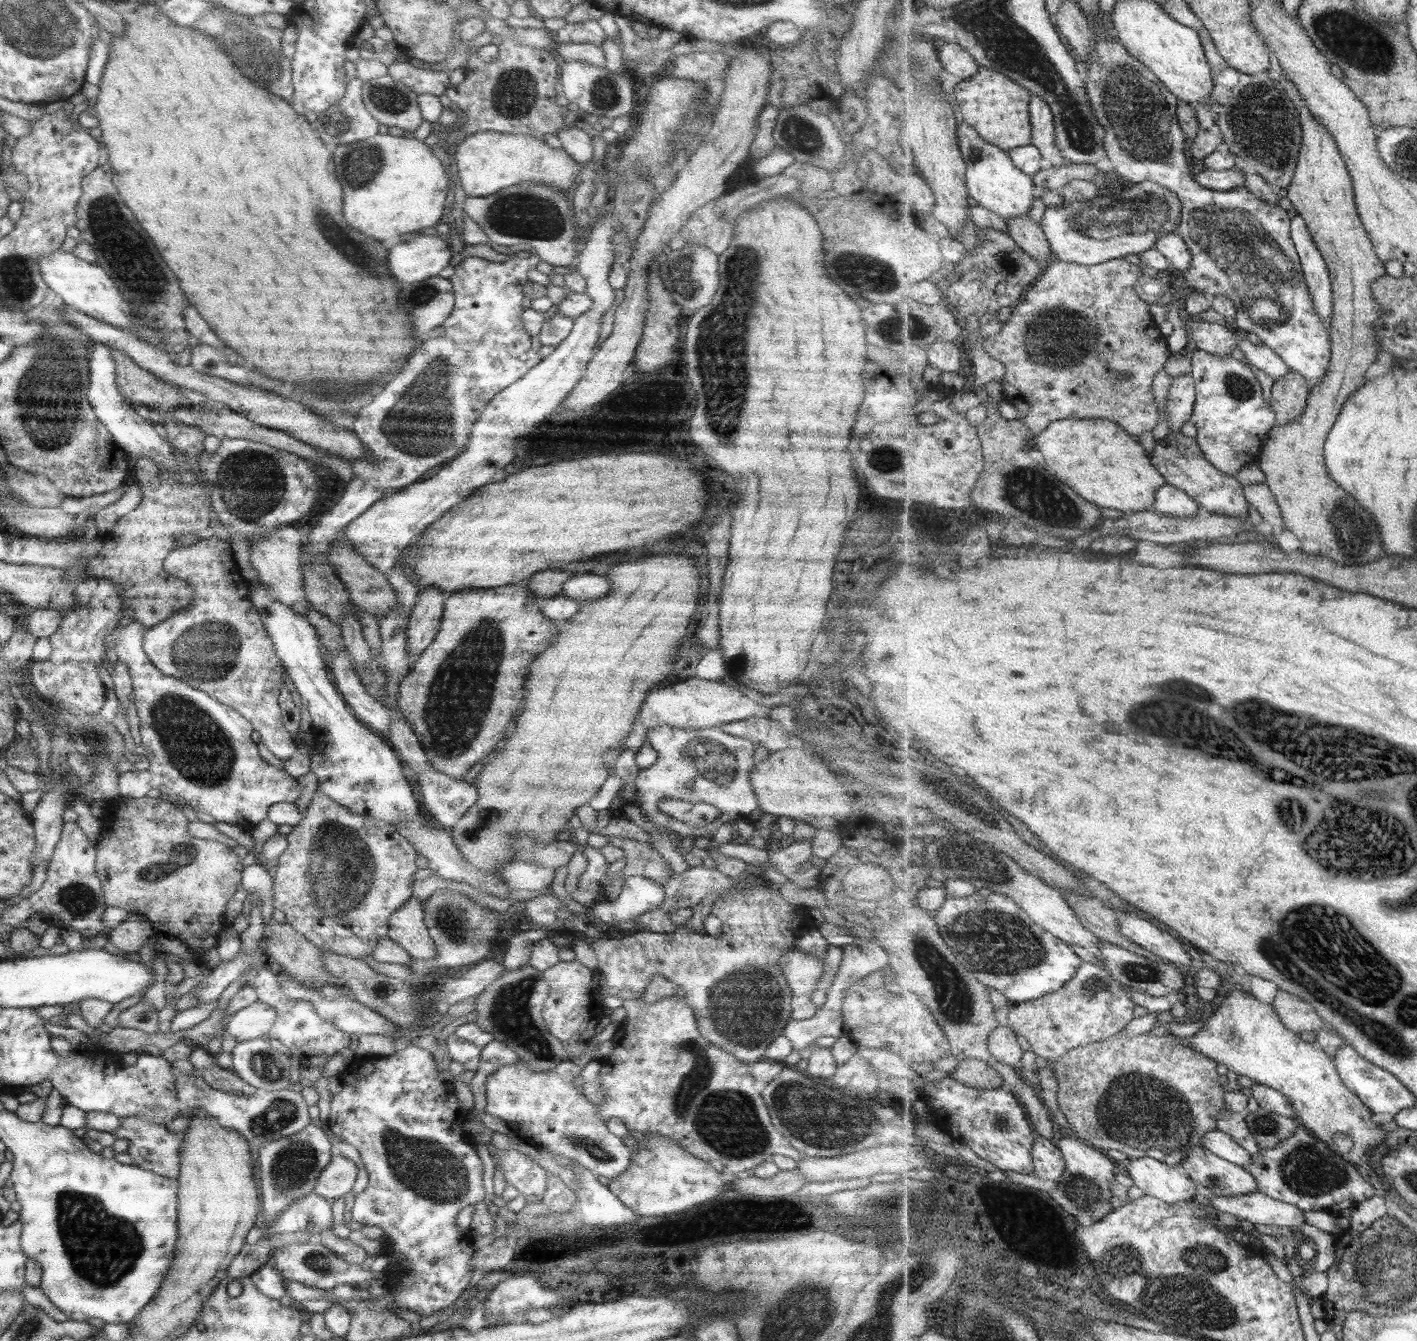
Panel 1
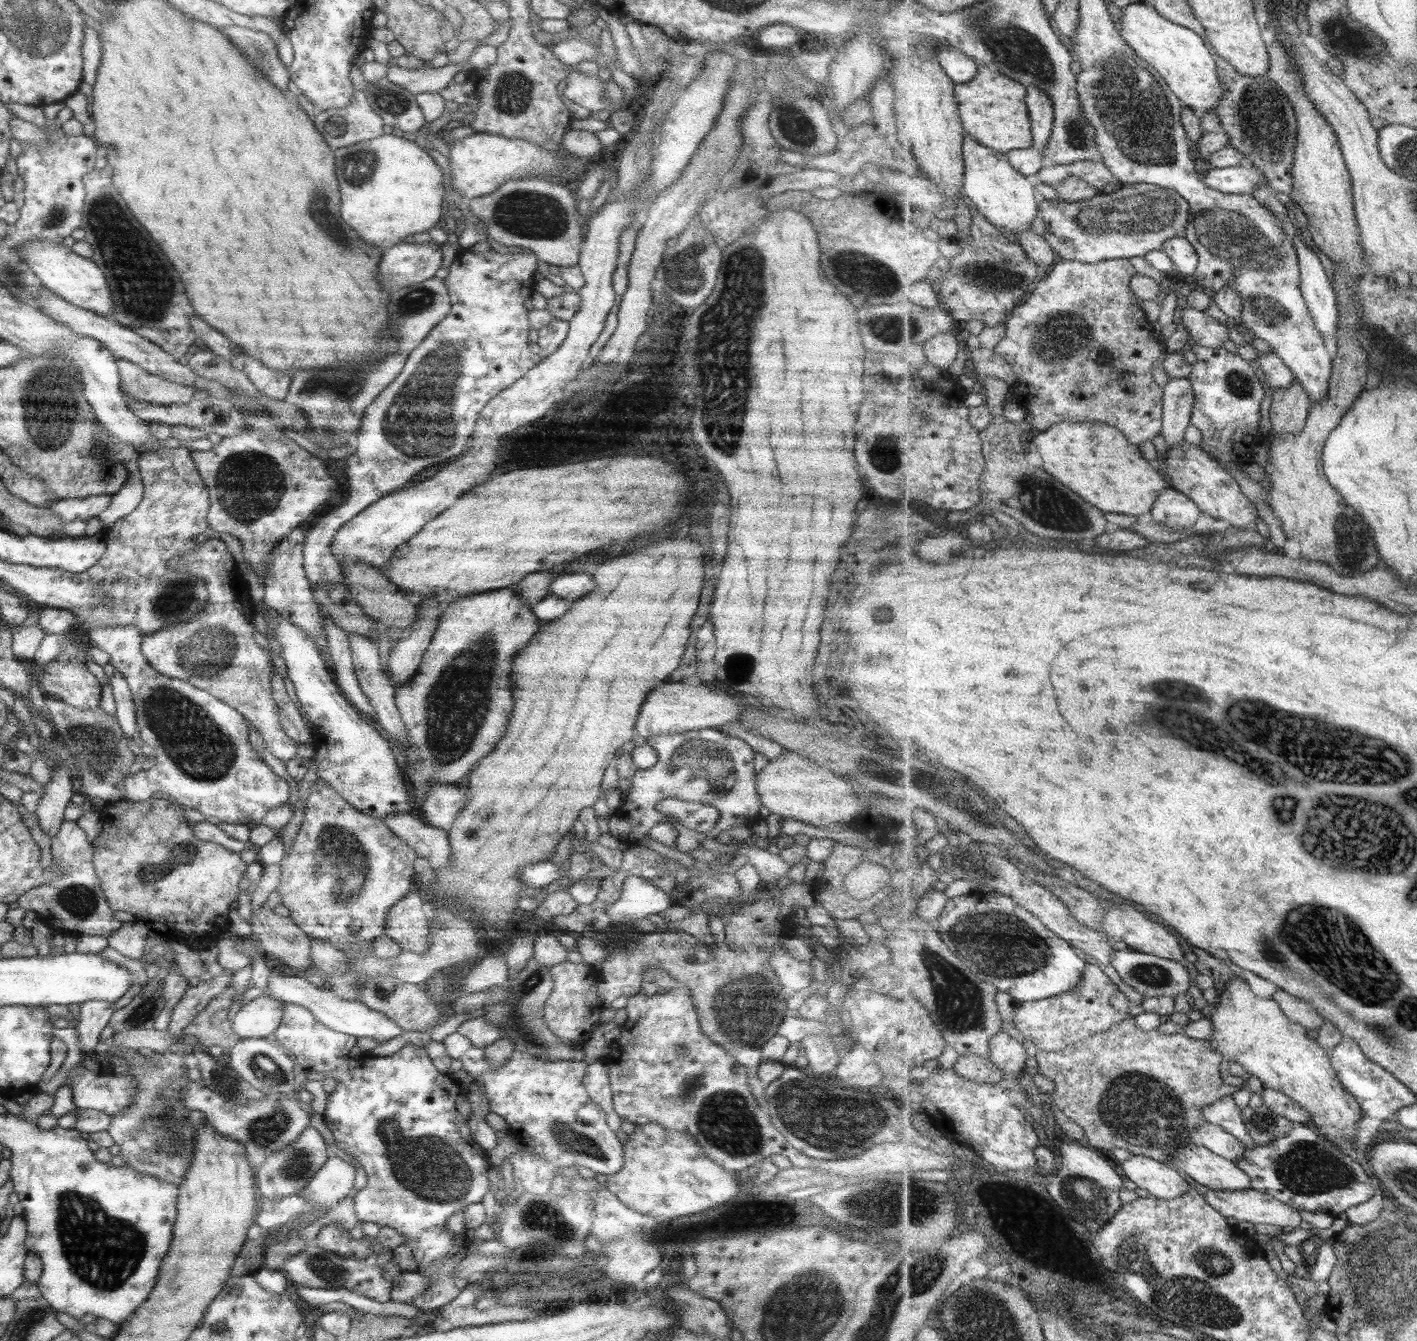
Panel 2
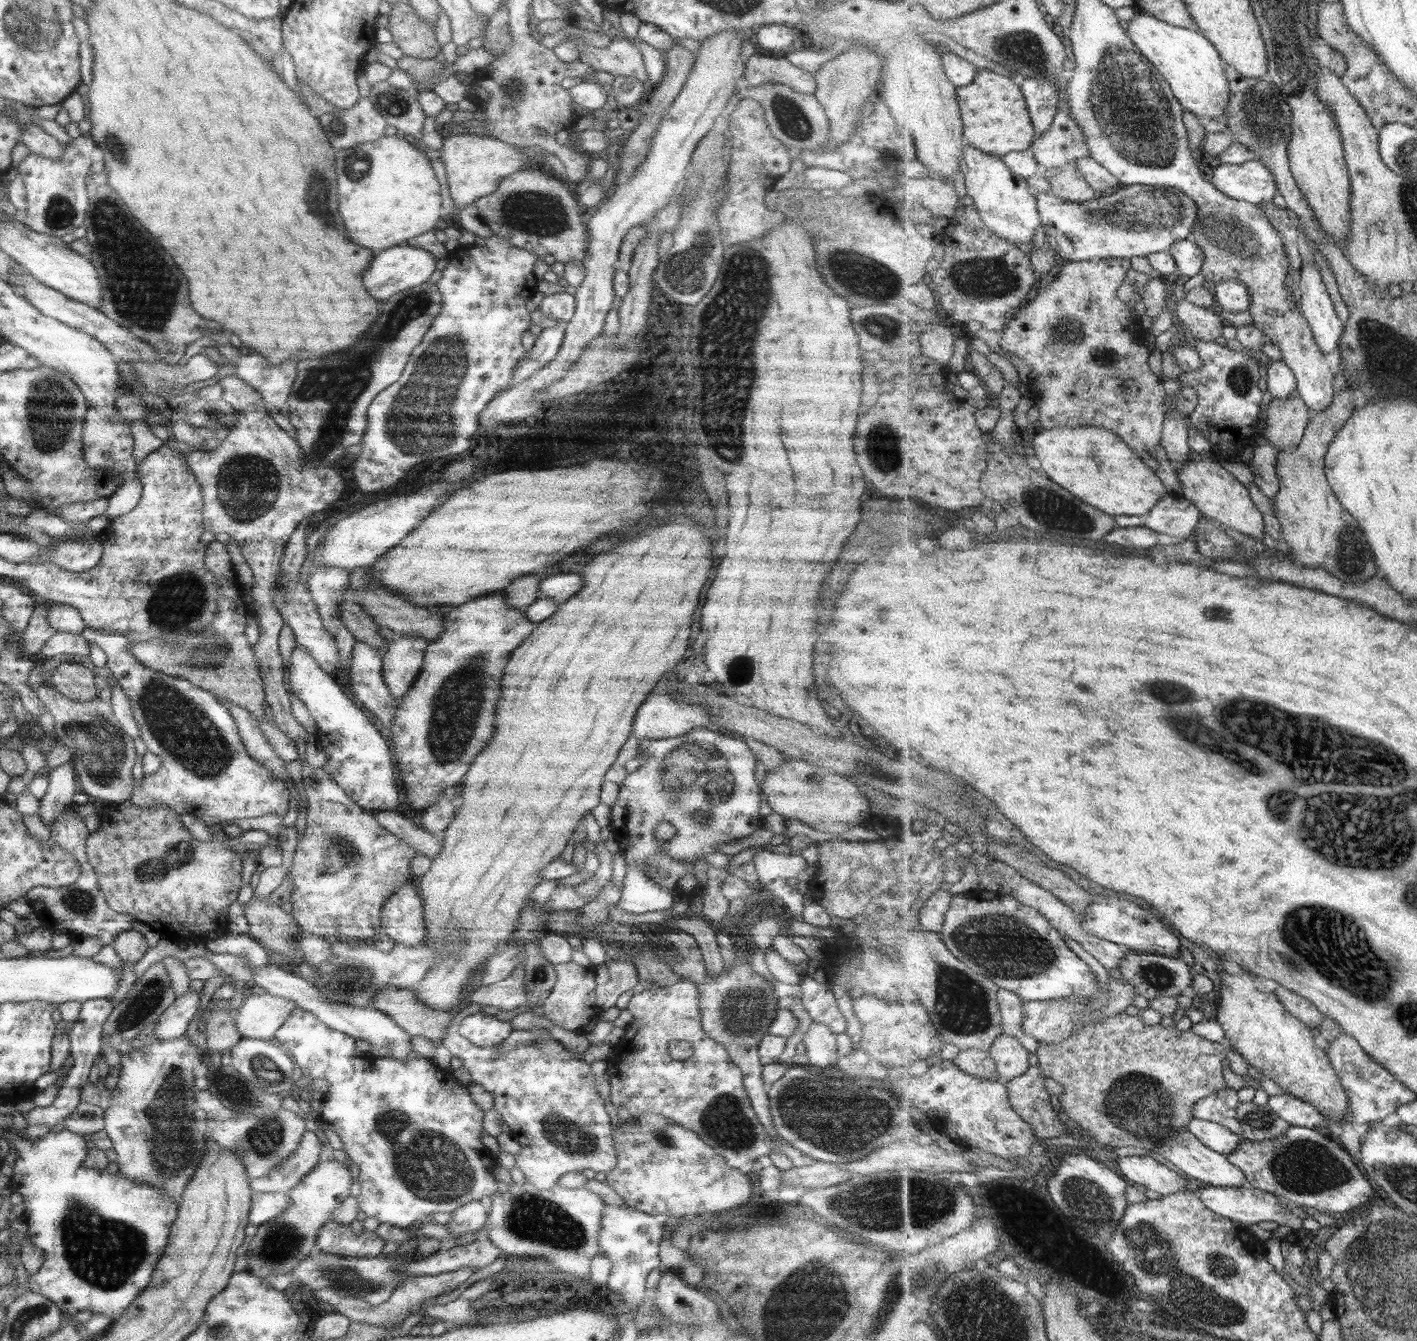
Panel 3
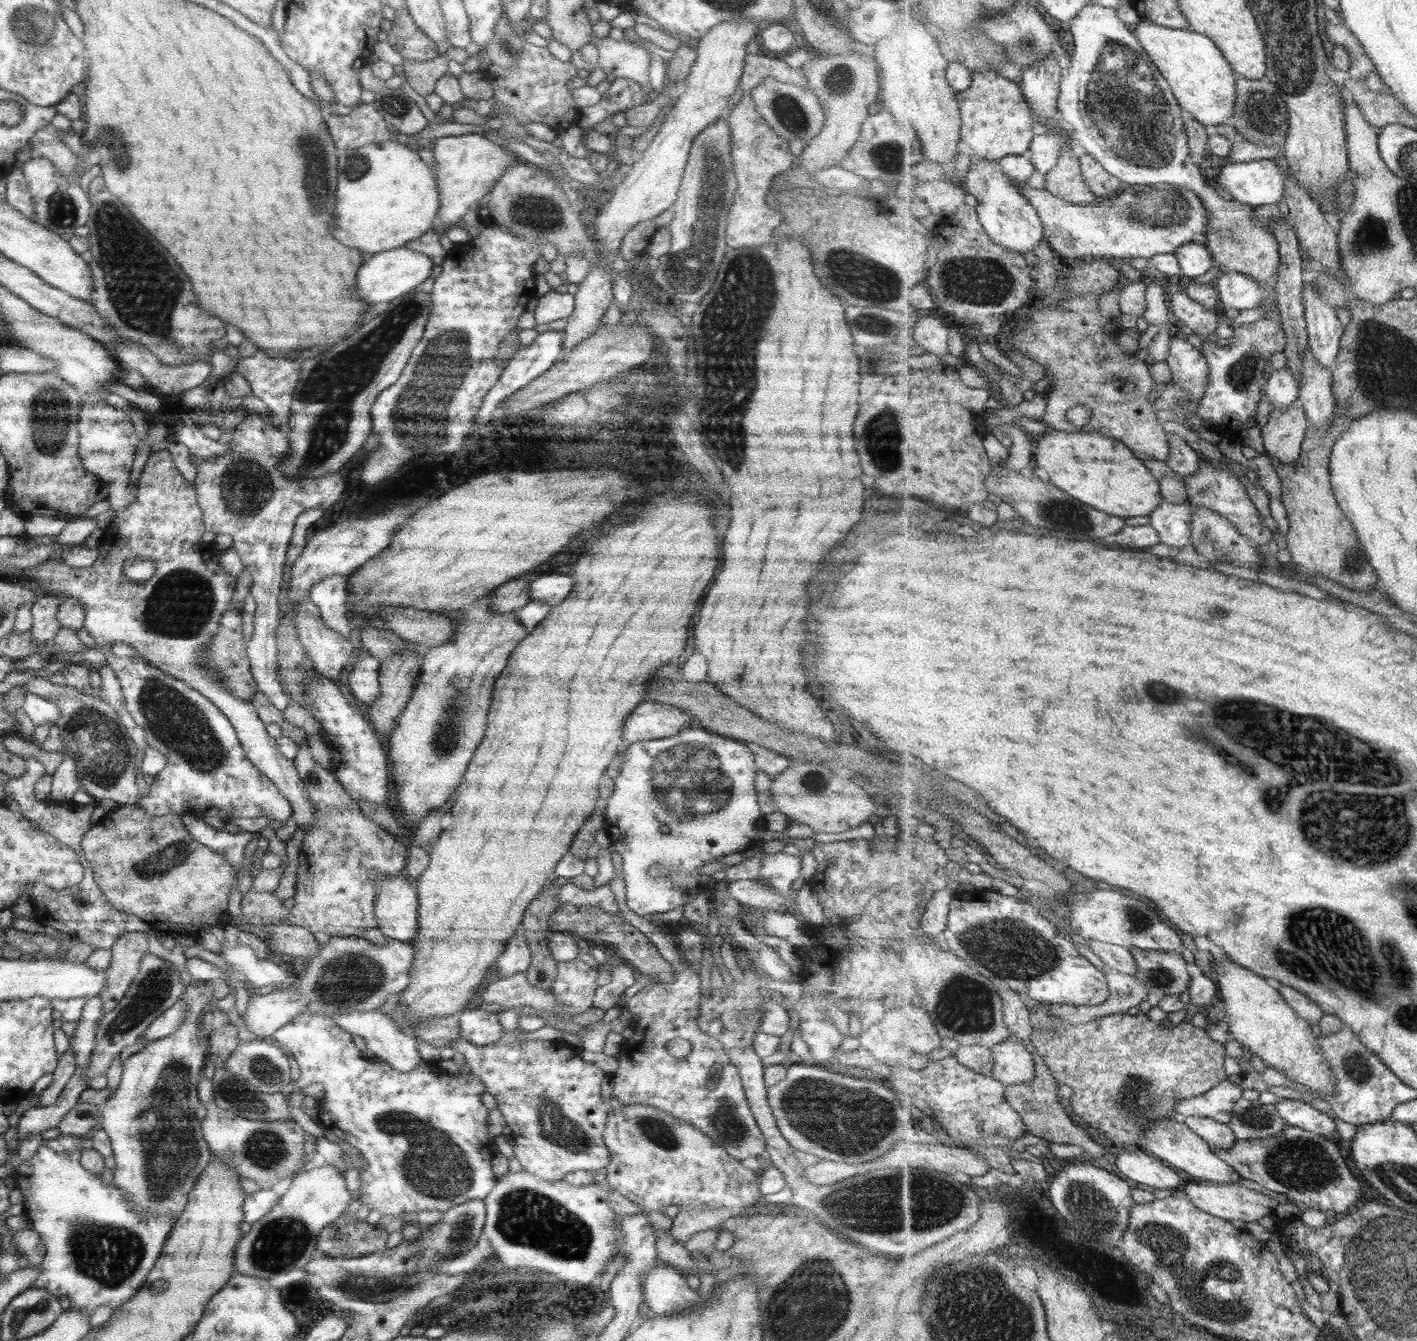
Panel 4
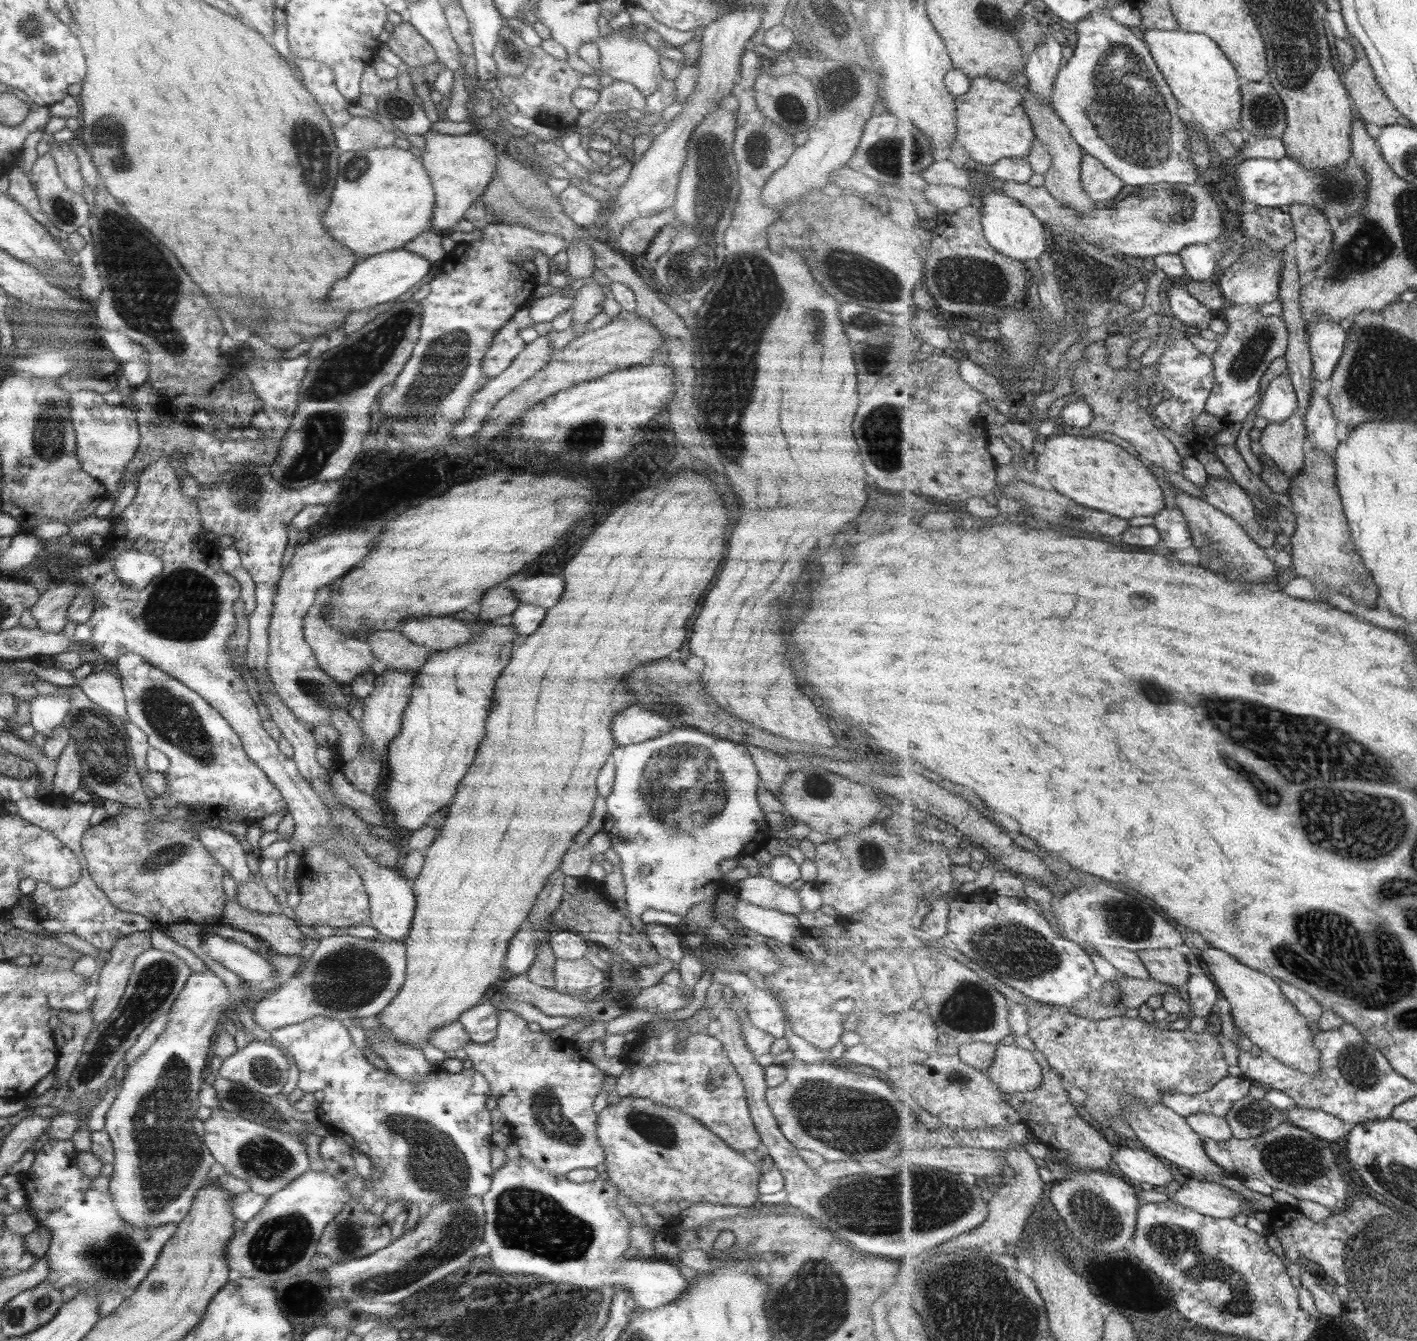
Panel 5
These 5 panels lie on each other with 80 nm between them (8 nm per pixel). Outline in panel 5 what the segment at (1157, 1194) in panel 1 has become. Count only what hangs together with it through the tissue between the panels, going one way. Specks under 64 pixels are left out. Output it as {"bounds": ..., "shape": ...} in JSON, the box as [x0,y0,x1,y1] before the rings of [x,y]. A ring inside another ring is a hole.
{"bounds":[1114,1146,1175,1187],"shape":[[[1117,1146],[1114,1158],[1122,1176],[1127,1180],[1146,1182],[1153,1187],[1166,1187],[1175,1180],[1167,1161],[1156,1157],[1146,1148],[1133,1150],[1133,1148]]]}

